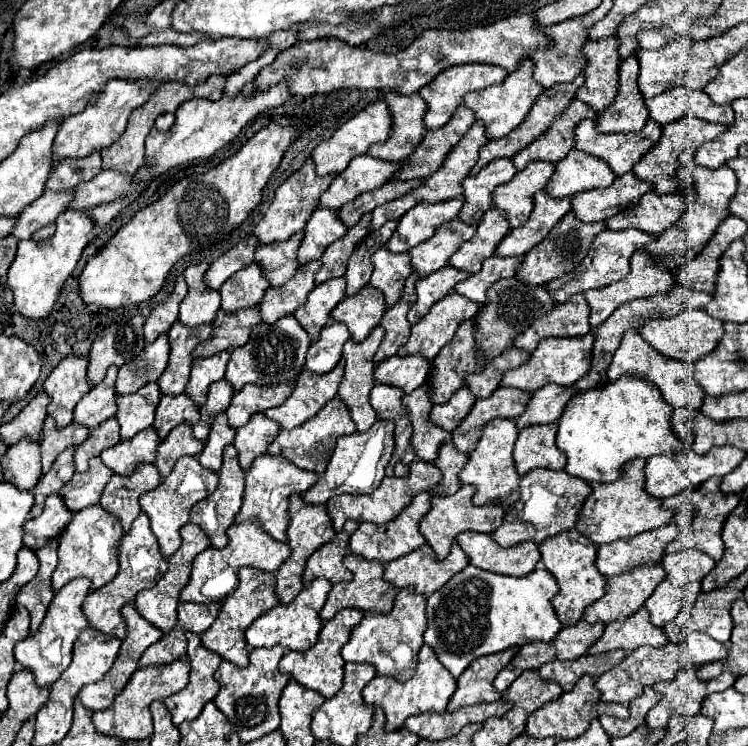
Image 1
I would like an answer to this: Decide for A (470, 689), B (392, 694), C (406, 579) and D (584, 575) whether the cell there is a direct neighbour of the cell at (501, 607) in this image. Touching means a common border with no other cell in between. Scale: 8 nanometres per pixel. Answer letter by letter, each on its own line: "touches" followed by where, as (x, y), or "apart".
A: touches (486, 655)
B: touches (440, 660)
C: touches (448, 580)
D: touches (555, 594)

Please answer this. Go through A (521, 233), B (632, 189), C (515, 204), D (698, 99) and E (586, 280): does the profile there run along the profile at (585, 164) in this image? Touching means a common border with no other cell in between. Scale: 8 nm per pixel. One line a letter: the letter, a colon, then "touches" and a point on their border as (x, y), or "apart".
A: touches (556, 195)
B: touches (595, 188)
C: touches (551, 176)
D: apart
E: apart

